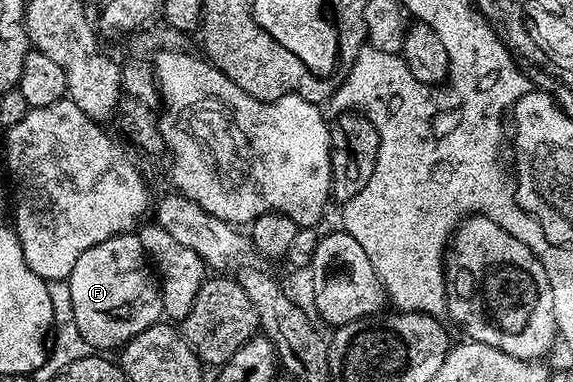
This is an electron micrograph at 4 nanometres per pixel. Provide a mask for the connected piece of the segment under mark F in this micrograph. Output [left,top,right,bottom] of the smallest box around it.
[66,232,164,352]

